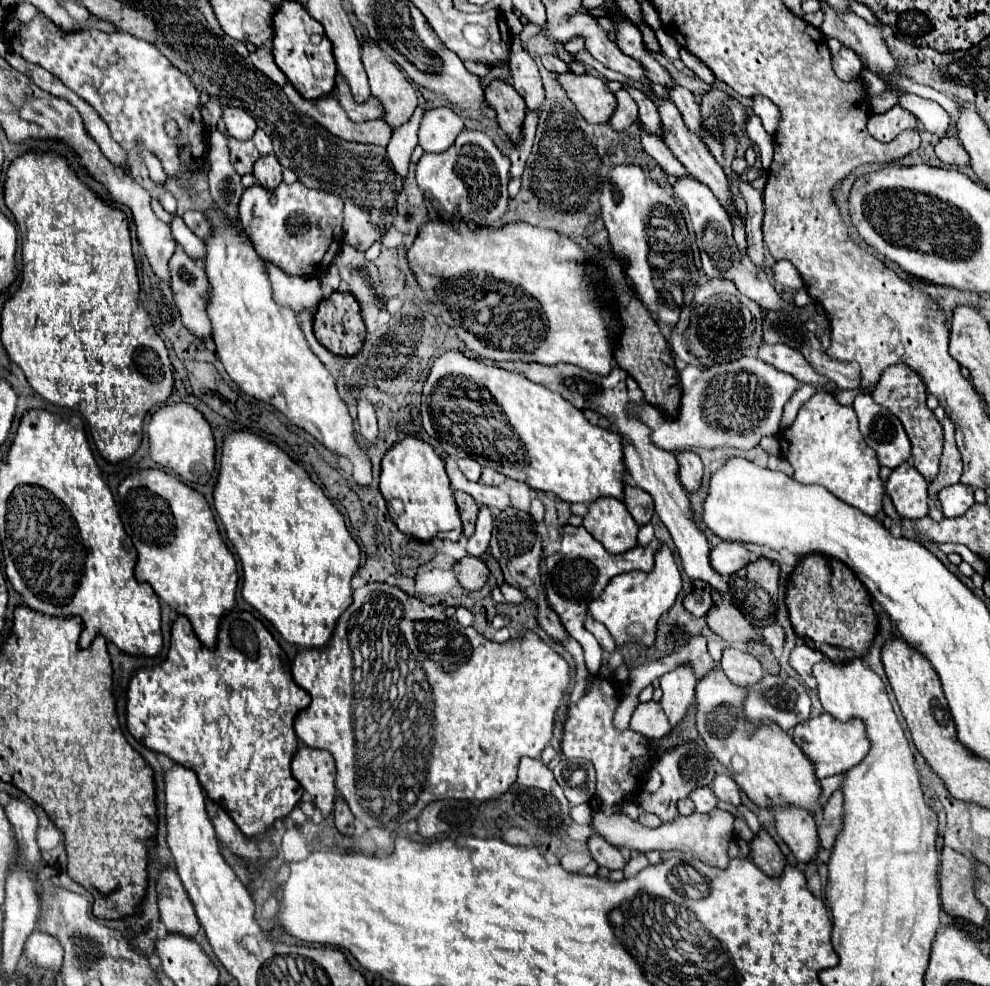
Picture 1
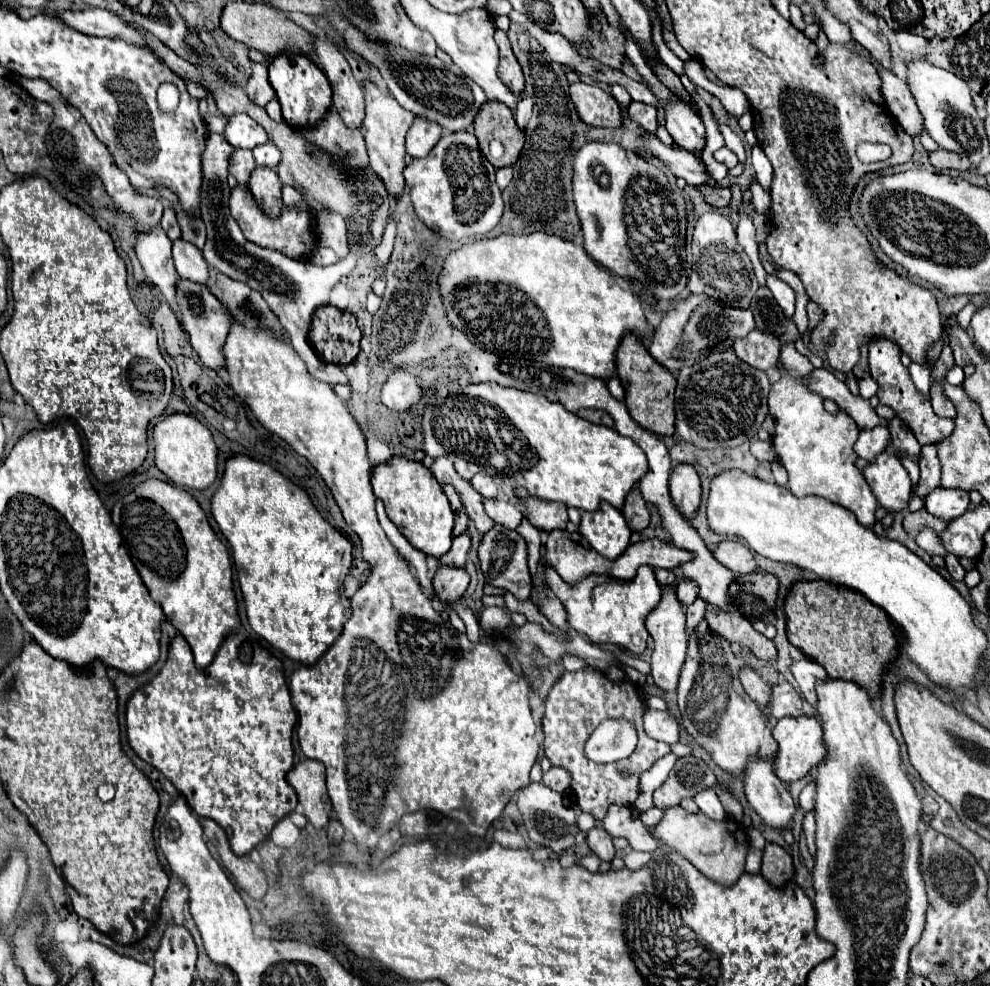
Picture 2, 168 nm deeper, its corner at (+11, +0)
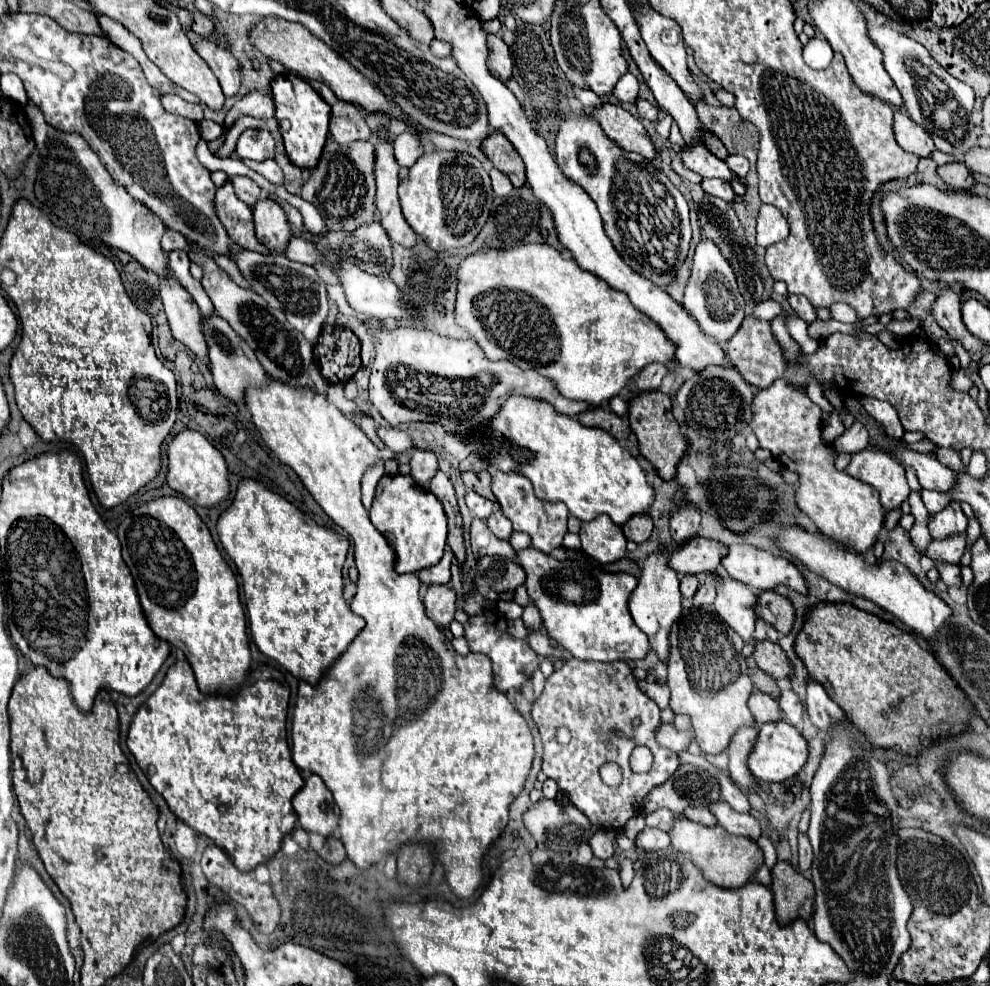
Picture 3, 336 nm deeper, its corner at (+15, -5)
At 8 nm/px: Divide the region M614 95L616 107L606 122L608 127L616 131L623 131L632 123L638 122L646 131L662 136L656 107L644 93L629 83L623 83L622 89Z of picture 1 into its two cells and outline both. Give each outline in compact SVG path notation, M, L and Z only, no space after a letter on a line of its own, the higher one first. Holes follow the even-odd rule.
M623 83L622 89L633 97L635 104L638 106L638 124L643 126L646 131L650 131L657 136L662 136L659 116L656 113L655 105L652 105L652 101L639 89L629 85L629 83Z
M623 89L614 94L616 97L616 107L611 117L607 120L608 127L616 131L623 131L638 122L638 106L629 93Z

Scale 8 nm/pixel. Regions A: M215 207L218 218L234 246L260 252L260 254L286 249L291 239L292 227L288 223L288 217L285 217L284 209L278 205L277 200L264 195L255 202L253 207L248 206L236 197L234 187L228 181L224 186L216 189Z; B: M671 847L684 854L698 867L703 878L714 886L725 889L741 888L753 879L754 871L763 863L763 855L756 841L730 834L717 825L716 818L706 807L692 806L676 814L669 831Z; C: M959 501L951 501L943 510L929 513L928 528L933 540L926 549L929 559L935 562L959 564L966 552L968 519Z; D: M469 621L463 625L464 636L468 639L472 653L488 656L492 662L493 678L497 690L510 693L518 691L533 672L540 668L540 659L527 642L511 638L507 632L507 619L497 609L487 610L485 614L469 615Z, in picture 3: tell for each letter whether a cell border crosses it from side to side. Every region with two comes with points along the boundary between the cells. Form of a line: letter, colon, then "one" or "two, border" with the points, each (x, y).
A: two, border (253, 207), (252, 217), (255, 236), (268, 250)
B: two, border (681, 815), (703, 825), (716, 825)
C: two, border (964, 533), (953, 533), (950, 536), (933, 539)
D: one

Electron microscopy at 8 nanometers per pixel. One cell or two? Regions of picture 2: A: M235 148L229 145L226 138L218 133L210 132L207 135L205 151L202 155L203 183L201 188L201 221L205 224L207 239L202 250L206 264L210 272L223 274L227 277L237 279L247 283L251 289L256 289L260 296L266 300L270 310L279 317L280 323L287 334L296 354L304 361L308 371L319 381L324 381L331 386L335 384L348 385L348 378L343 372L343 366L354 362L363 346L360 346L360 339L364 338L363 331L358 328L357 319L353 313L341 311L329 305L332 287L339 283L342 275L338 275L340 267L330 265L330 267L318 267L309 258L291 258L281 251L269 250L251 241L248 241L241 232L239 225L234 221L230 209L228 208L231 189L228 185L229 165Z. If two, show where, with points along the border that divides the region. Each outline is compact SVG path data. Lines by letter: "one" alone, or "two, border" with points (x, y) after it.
A: two, border (328, 304), (314, 312), (308, 331), (308, 342), (325, 362), (342, 366)

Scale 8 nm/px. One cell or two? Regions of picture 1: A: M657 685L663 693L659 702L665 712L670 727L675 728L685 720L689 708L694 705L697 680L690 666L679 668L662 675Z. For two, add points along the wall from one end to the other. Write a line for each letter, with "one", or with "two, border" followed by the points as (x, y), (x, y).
A: one

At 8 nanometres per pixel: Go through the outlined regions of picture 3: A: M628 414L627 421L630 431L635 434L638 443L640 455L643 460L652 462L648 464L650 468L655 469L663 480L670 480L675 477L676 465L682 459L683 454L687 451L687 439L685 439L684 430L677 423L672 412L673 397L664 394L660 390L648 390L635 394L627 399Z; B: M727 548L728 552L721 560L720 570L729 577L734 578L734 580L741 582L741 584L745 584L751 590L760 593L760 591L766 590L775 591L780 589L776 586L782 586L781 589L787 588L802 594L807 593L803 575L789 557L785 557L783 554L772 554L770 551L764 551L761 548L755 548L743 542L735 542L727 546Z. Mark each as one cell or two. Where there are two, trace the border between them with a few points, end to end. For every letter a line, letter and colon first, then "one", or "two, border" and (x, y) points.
A: one
B: one

